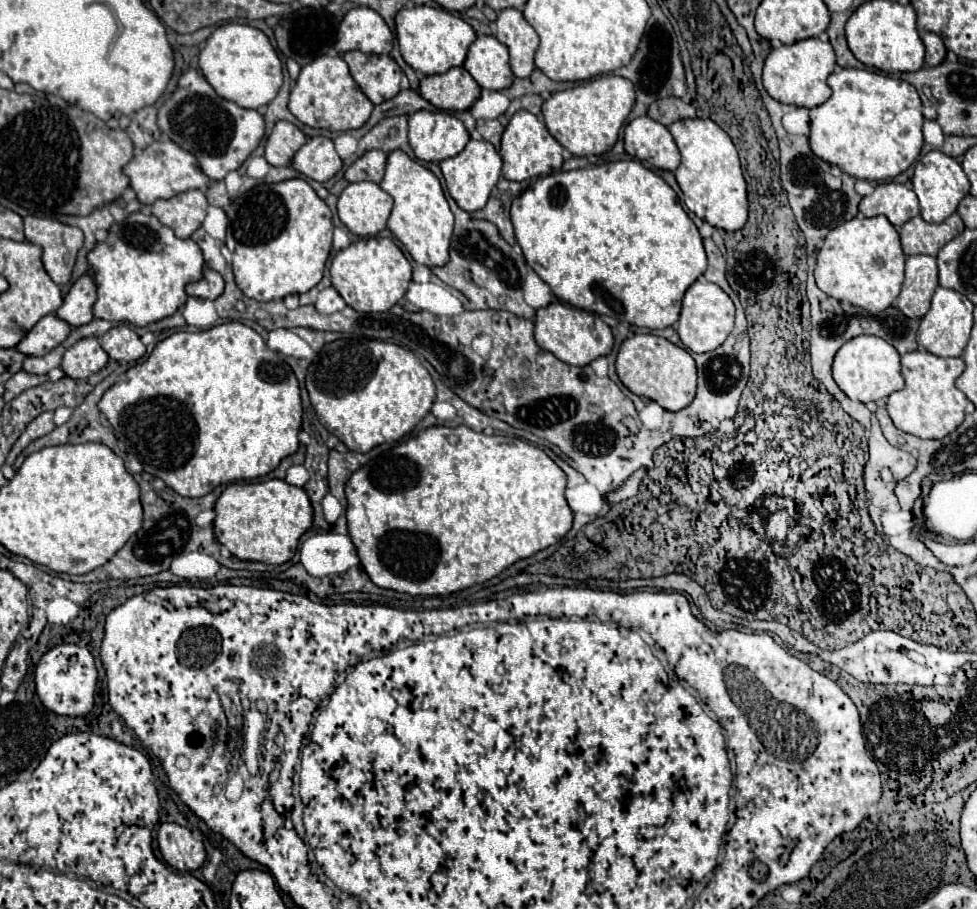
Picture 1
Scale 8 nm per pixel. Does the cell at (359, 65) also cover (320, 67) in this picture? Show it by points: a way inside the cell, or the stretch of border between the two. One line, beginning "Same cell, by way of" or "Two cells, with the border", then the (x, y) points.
Two cells, with the border (342, 55), (343, 60), (348, 64), (353, 80), (355, 80), (363, 94), (374, 105)

